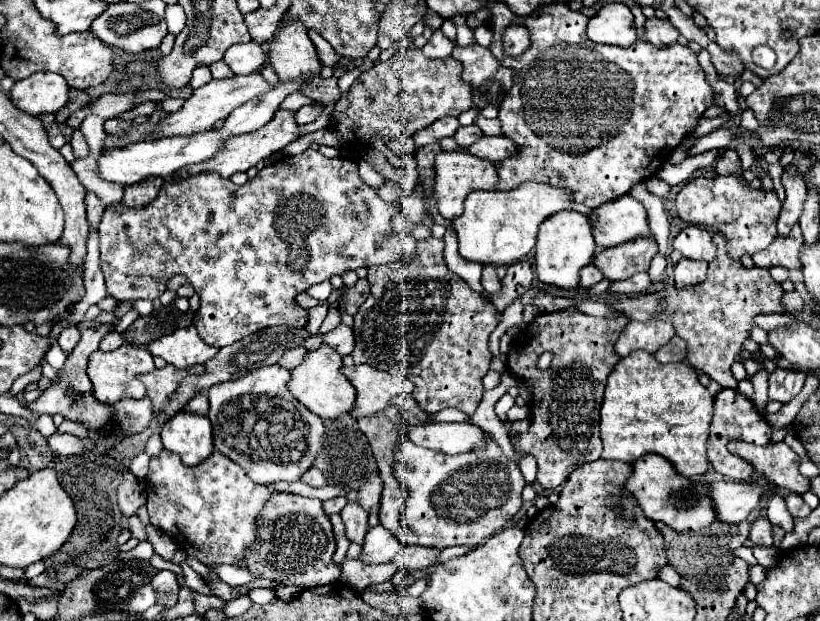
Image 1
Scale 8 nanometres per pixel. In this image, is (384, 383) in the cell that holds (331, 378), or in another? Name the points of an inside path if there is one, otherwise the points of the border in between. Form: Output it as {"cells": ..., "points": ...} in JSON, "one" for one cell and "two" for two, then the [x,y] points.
{"cells":"two","points":[[343,365],[340,368],[340,372],[348,379],[348,382],[352,383],[356,391],[356,401],[350,413]]}

